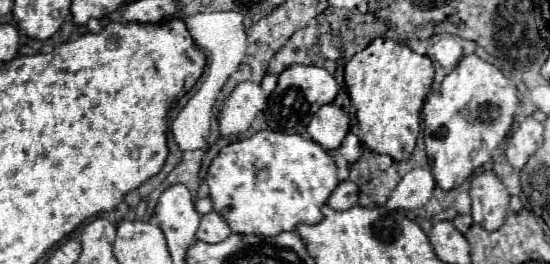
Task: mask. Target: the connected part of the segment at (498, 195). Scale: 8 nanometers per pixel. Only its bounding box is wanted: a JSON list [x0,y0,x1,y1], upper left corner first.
[470,170,510,230]

